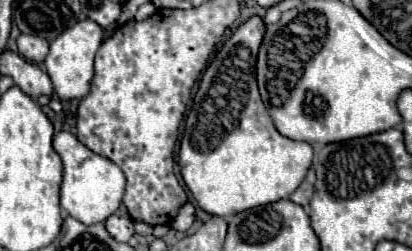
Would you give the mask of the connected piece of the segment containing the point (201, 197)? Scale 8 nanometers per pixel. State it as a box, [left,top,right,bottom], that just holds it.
[180,16,312,216]

